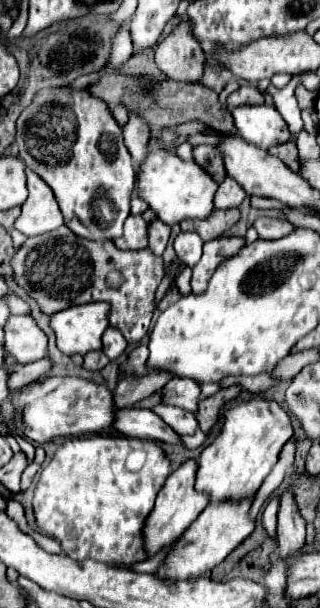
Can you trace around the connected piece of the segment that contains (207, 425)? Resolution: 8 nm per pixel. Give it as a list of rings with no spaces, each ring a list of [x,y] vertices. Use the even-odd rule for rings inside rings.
[[[229,386],[229,388],[223,388],[221,392],[209,396],[209,398],[203,398],[199,402],[199,408],[197,408],[197,420],[199,420],[199,428],[203,432],[211,432],[211,428],[219,422],[219,412],[221,412],[221,406],[229,400],[235,400],[237,396],[241,394],[241,388],[239,386]]]

